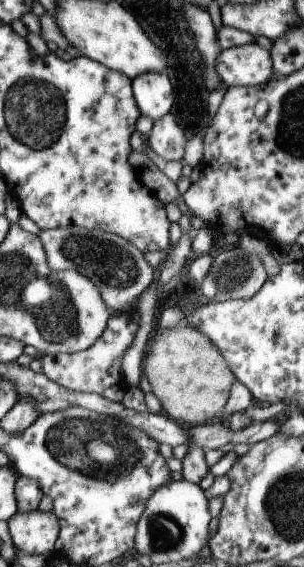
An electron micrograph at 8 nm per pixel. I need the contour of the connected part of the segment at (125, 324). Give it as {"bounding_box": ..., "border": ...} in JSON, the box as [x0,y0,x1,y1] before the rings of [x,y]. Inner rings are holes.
{"bounding_box":[41,311,139,402],"border":[[[128,311],[112,313],[100,339],[84,351],[44,355],[41,358],[44,375],[47,375],[50,381],[55,381],[66,389],[97,393],[110,401],[121,402],[130,386],[122,375],[120,363],[122,363],[126,349],[132,345],[132,341],[136,339],[136,333],[138,333],[139,321],[133,319],[131,315]]]}

